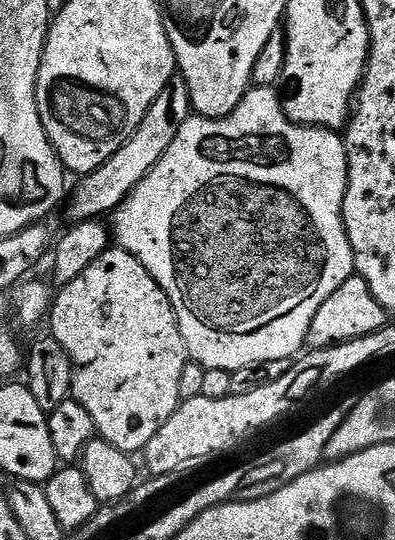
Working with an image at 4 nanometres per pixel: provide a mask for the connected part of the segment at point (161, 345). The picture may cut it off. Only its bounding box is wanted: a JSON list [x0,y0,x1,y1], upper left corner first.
[51,246,187,453]

